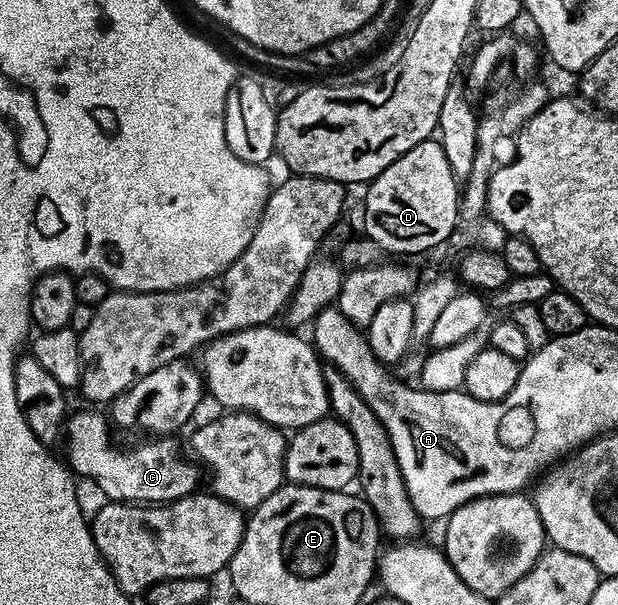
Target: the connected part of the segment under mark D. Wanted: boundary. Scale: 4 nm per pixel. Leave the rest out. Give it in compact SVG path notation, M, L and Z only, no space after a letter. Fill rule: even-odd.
M438 140L409 148L366 187L363 226L383 250L391 254L419 254L450 239L459 220L460 183L455 181ZM368 189L368 190L367 190Z

